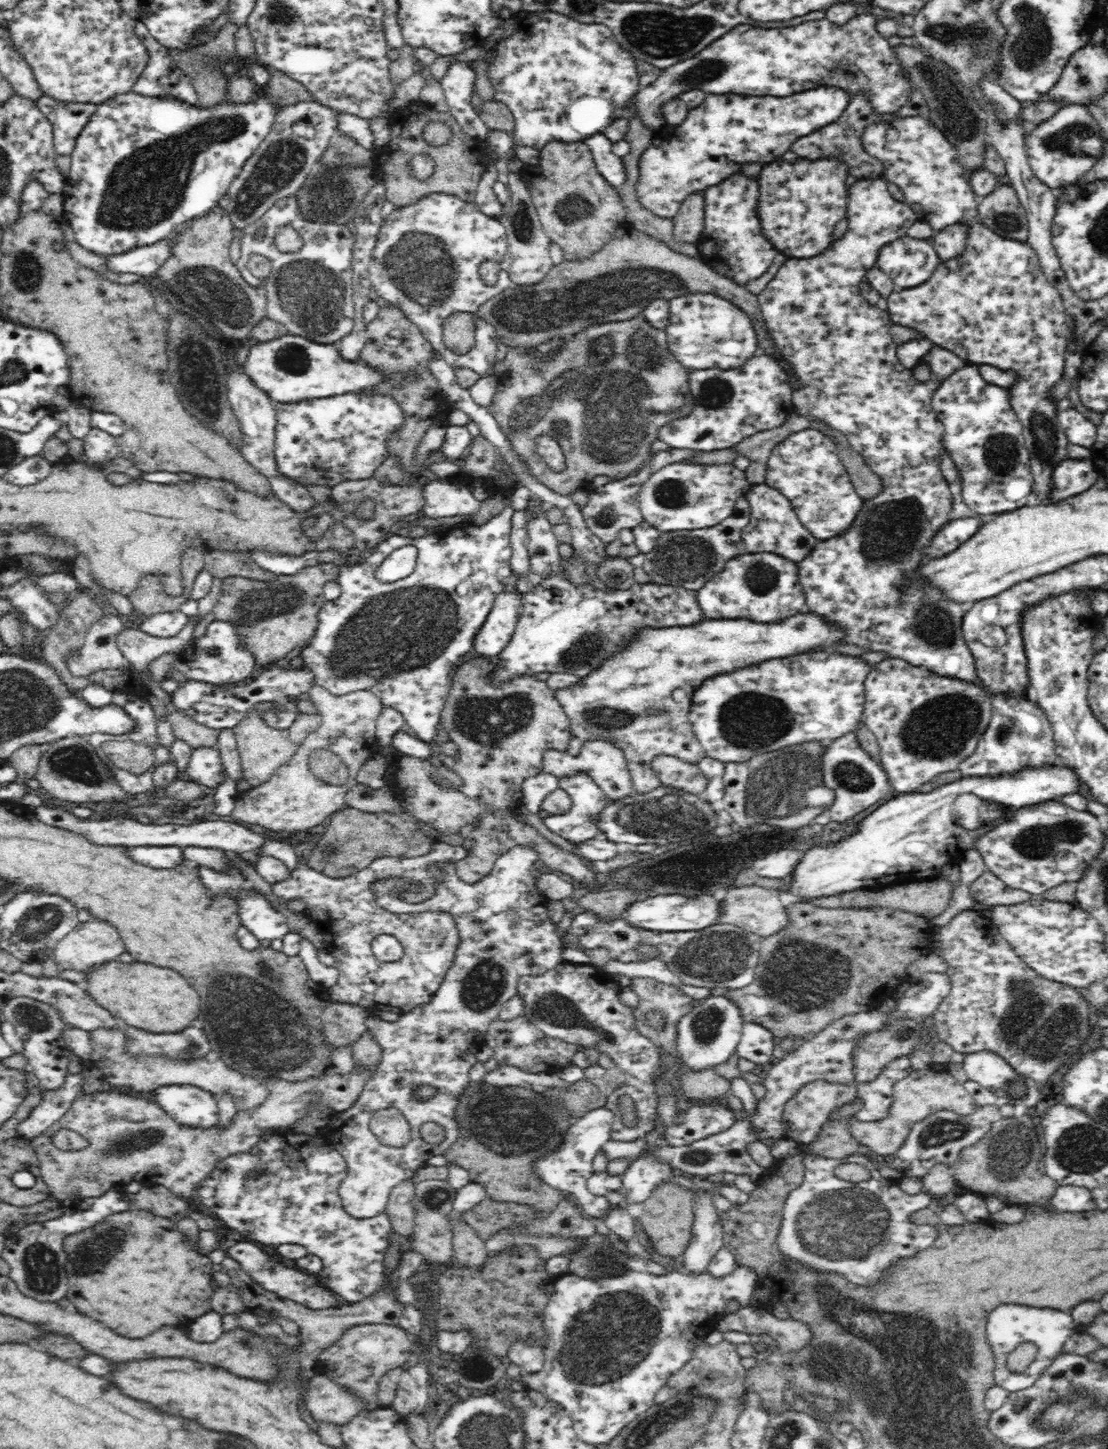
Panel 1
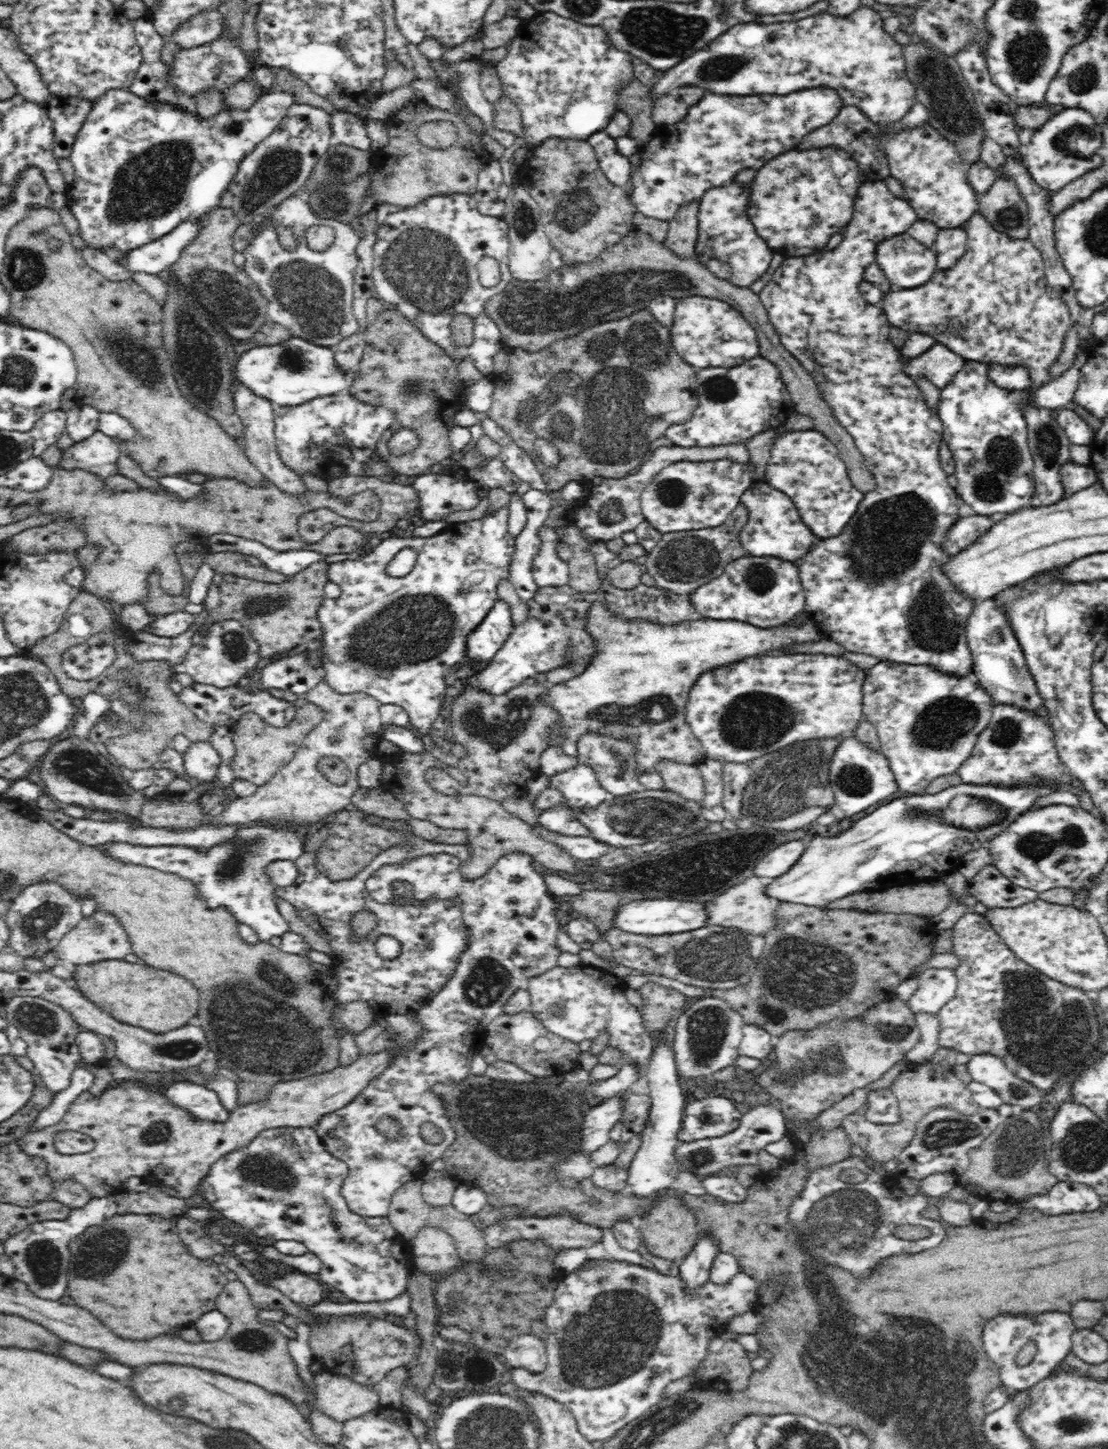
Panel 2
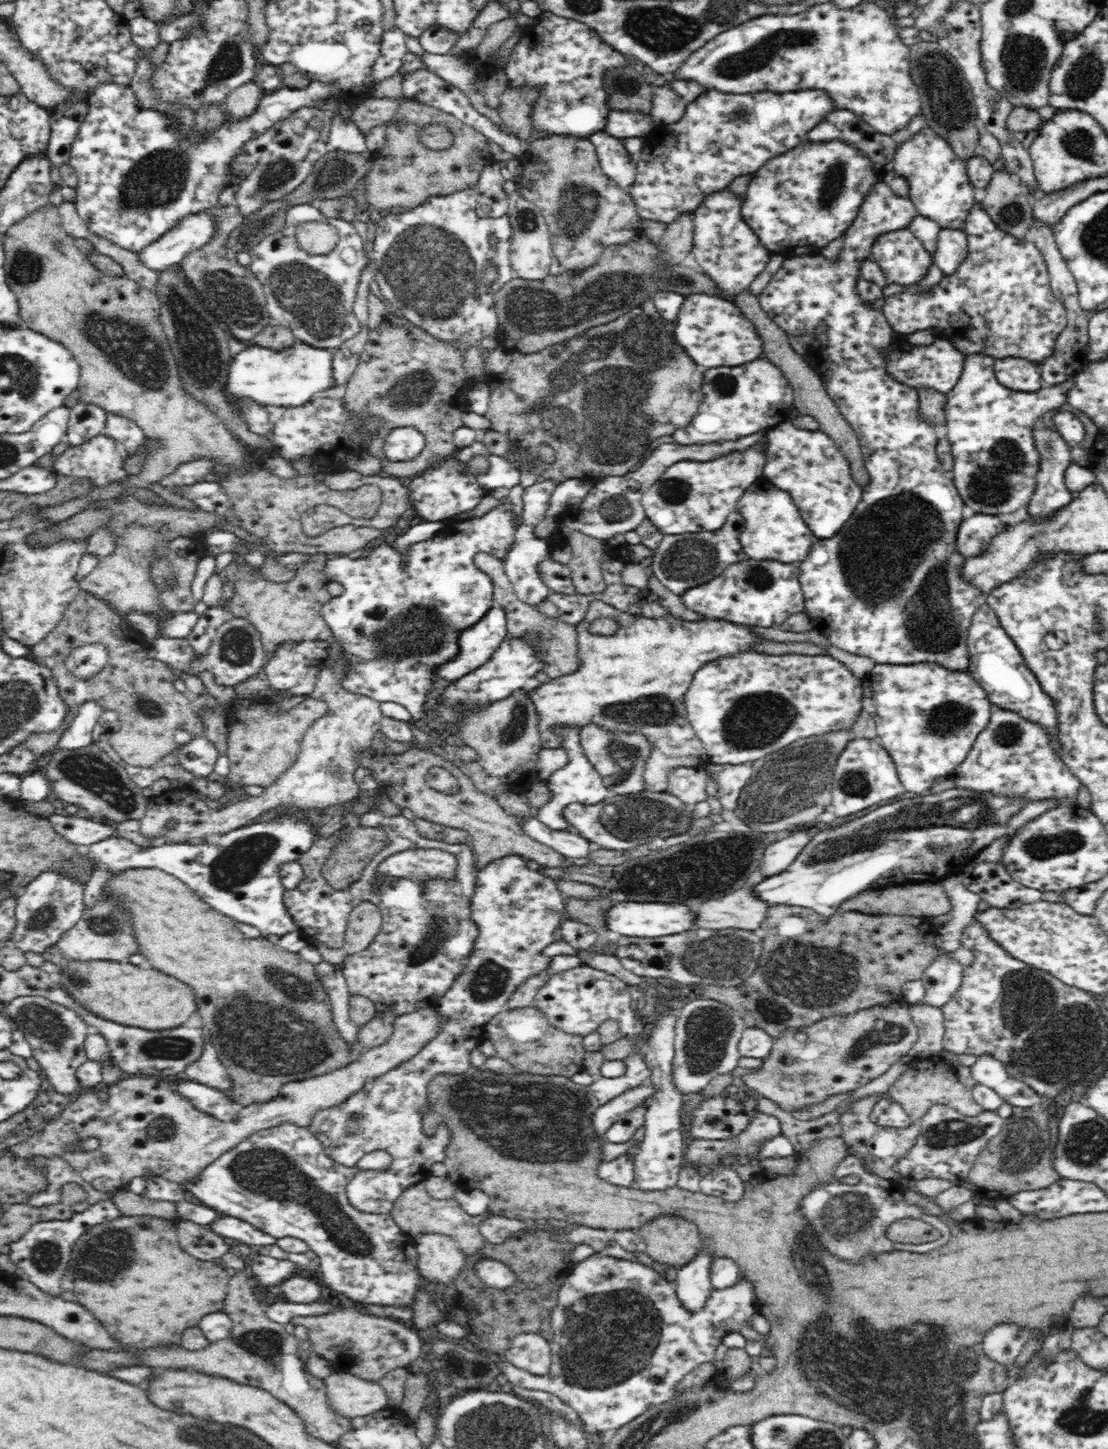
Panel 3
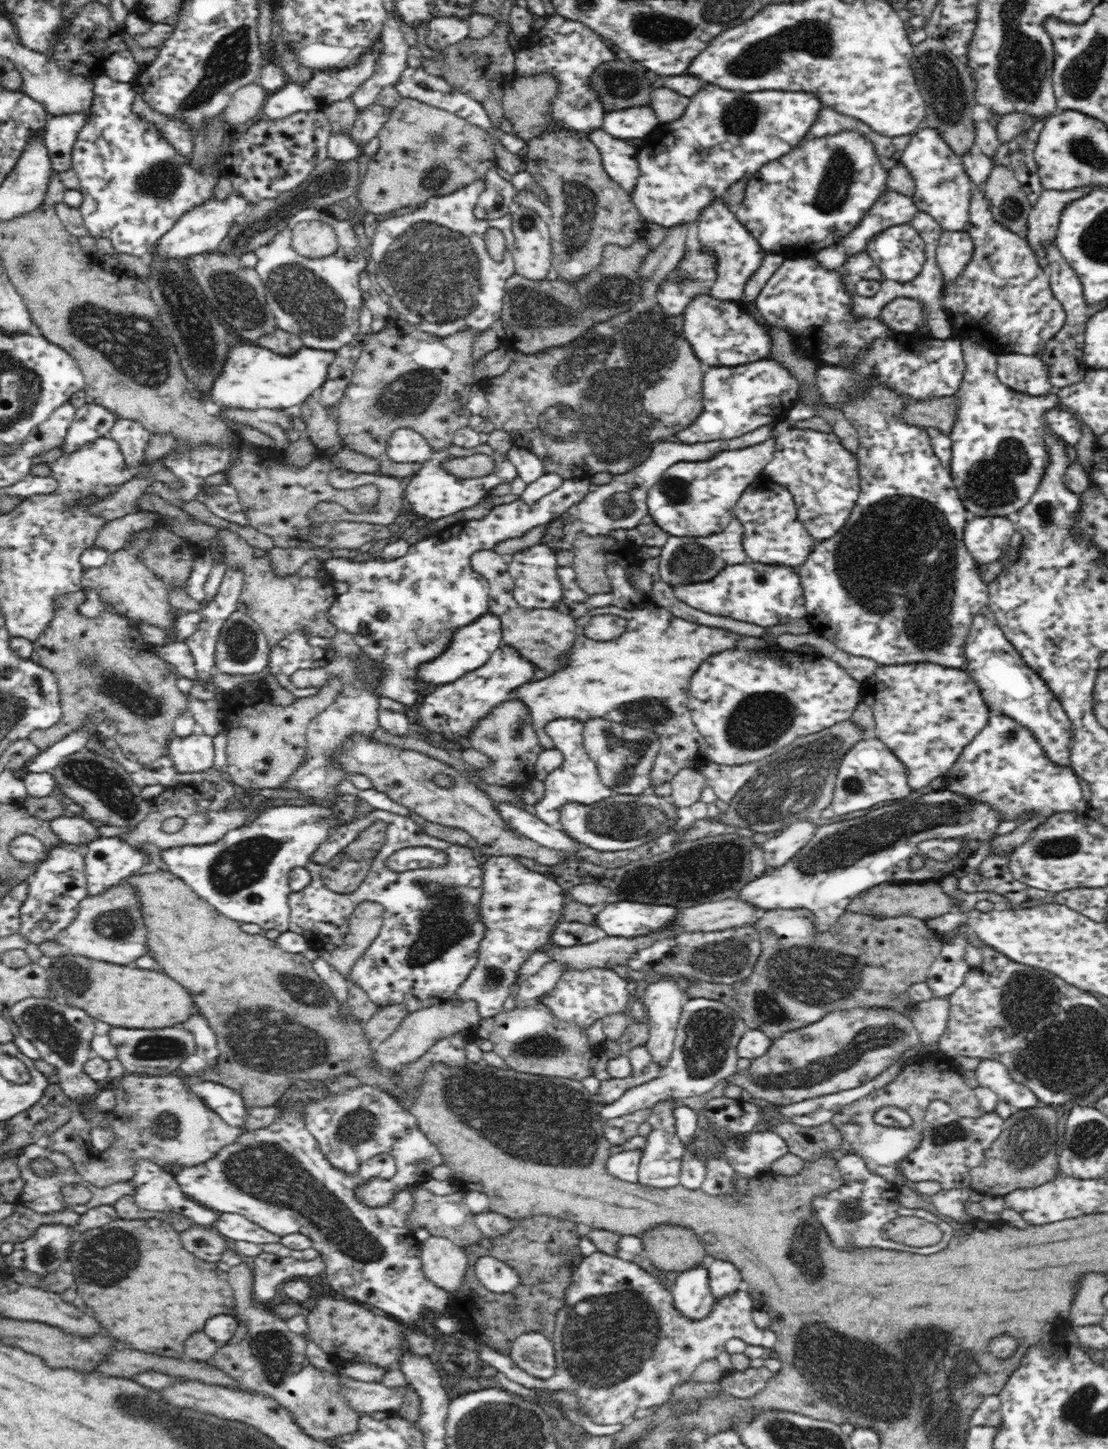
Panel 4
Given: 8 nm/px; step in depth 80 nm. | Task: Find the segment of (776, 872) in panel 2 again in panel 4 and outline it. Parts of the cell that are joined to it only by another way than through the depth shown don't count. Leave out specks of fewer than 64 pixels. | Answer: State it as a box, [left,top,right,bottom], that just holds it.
[764,822,817,873]

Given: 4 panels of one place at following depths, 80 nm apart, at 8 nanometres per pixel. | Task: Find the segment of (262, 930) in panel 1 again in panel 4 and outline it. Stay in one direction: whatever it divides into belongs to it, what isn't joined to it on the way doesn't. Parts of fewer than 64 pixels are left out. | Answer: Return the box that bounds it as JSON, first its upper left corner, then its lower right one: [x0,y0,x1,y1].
[85,805,338,933]

